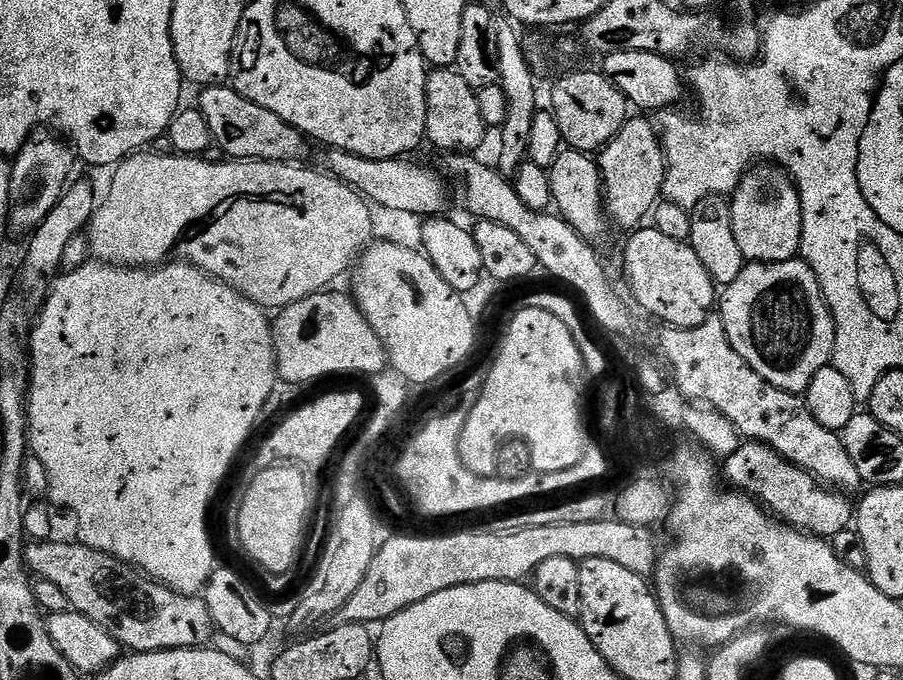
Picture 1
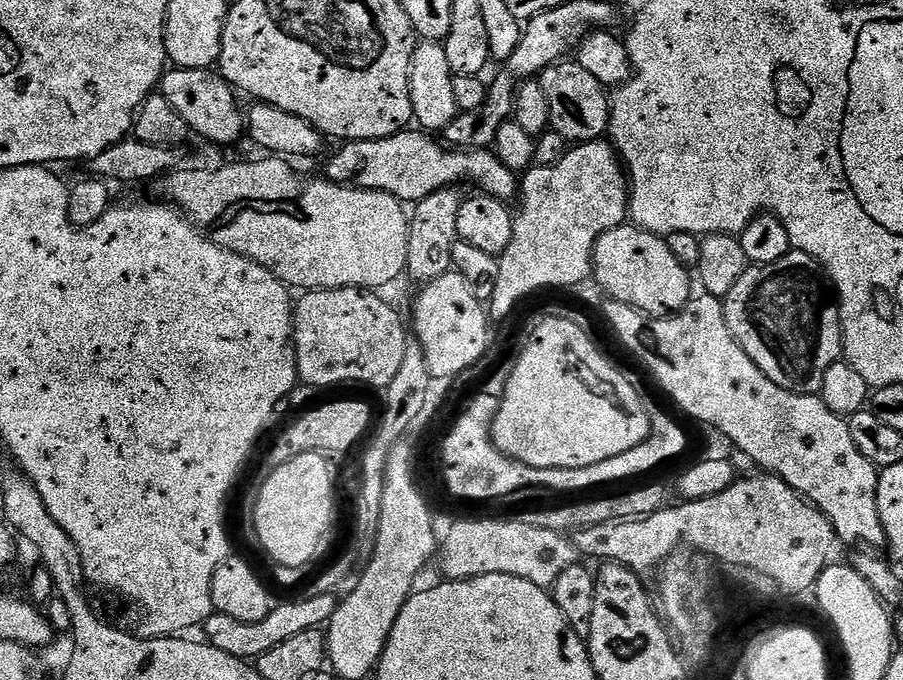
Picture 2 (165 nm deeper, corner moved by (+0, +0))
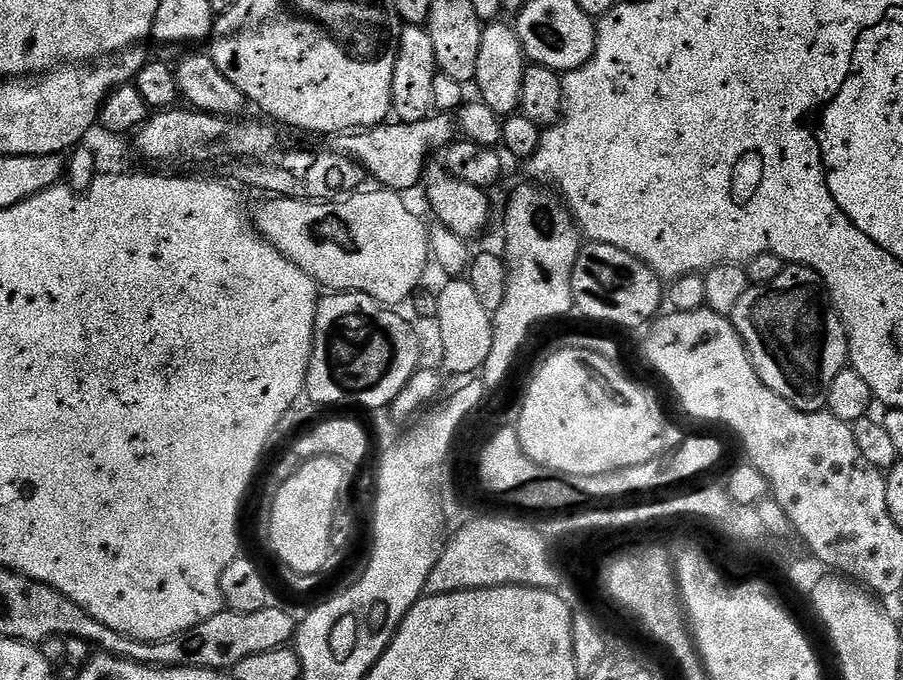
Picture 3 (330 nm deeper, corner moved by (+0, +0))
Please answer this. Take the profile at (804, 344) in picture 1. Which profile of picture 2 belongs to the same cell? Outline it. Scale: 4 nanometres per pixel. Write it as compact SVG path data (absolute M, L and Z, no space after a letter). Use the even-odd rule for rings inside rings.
M789 250L778 262L749 266L722 303L730 334L770 382L799 396L819 393L826 370L841 359L844 335L837 297L813 256Z

